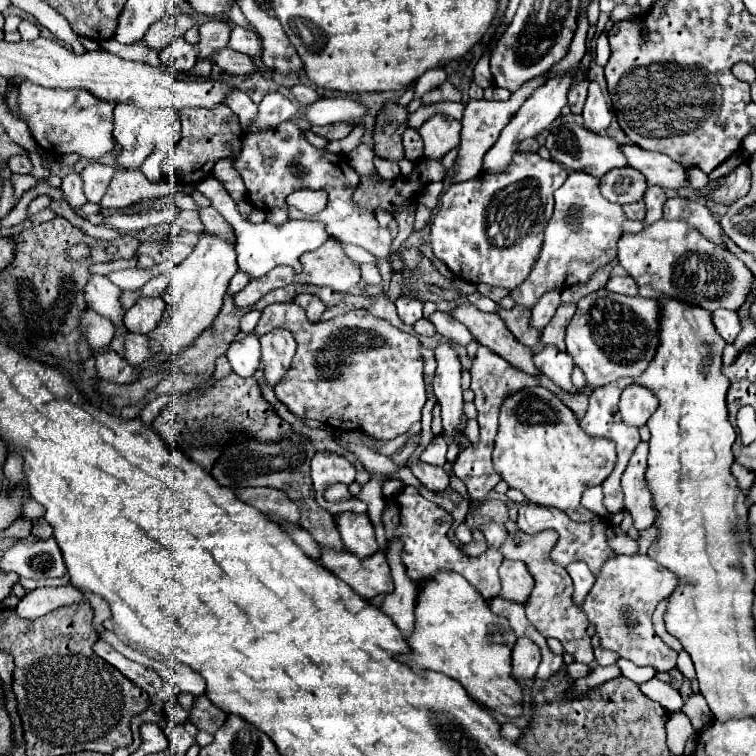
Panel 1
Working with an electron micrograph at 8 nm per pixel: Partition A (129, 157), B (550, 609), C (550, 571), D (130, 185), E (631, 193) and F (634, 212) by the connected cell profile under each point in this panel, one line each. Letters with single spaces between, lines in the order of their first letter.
A
B C
D
E
F

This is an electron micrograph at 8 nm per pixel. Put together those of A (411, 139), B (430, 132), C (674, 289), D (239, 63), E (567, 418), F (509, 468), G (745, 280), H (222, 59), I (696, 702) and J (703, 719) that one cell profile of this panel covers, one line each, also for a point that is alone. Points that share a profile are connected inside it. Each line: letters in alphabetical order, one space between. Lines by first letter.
A
B
C G
D H
E F
I J

